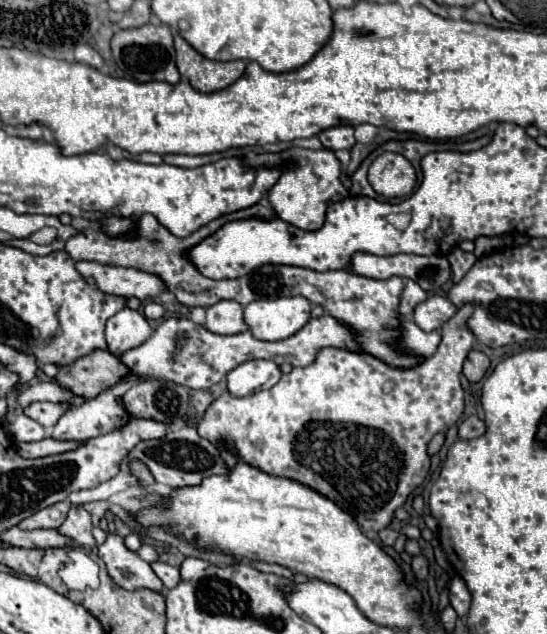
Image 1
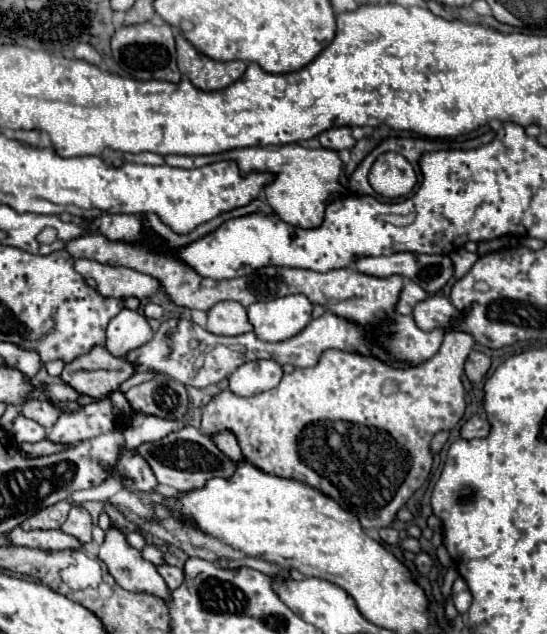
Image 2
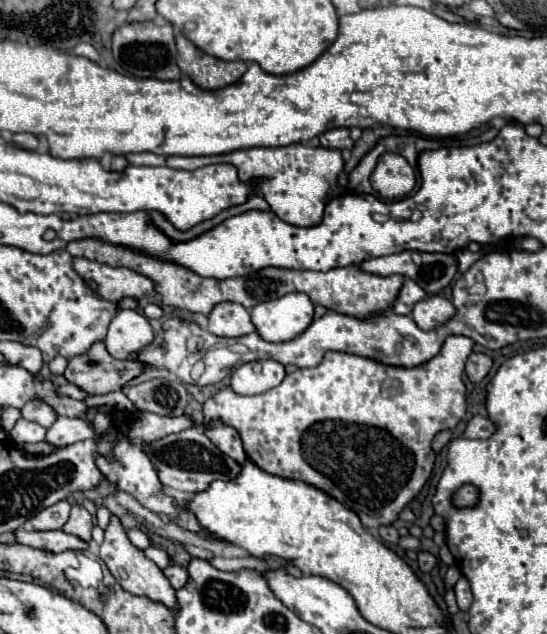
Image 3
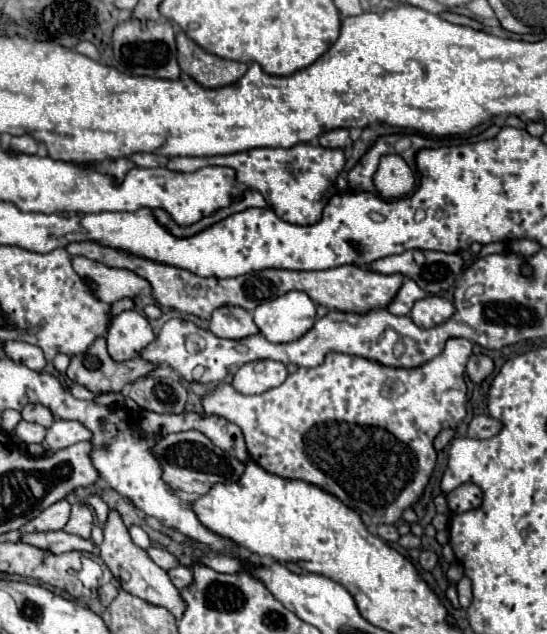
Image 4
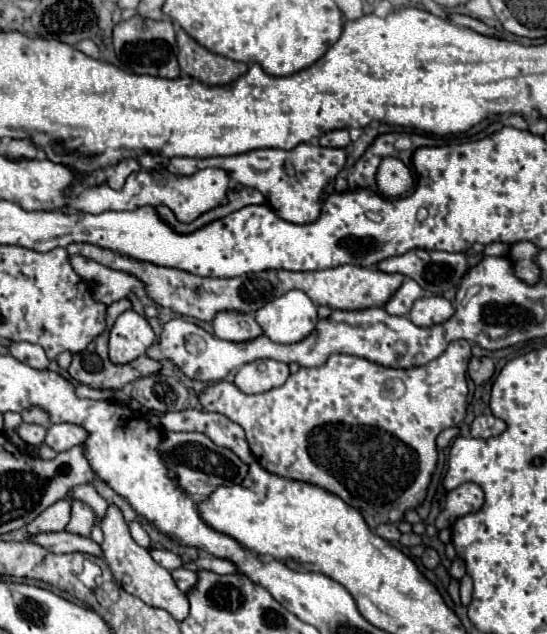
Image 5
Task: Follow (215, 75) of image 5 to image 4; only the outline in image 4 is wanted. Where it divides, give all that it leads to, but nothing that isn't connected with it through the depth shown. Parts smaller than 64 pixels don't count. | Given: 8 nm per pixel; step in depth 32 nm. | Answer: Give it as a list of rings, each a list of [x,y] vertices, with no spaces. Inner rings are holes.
[[[182,30],[176,32],[176,44],[180,70],[204,88],[222,88],[234,84],[248,70],[244,62],[232,62],[208,54],[198,44],[194,44]]]

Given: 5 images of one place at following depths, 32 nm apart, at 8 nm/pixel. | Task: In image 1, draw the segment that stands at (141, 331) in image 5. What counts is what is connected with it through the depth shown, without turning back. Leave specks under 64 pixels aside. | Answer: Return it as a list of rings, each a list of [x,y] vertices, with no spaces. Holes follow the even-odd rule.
[[[122,308],[106,322],[106,342],[114,356],[144,344],[152,336],[152,328],[138,310]]]

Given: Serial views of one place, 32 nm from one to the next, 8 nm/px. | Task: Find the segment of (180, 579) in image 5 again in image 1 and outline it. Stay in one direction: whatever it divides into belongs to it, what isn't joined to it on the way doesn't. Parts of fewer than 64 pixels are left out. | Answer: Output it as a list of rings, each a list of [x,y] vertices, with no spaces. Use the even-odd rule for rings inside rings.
[[[152,562],[150,568],[156,572],[156,576],[162,580],[164,588],[174,588],[178,582],[180,582],[180,574],[178,574],[178,568],[174,566],[168,566],[164,562]]]

